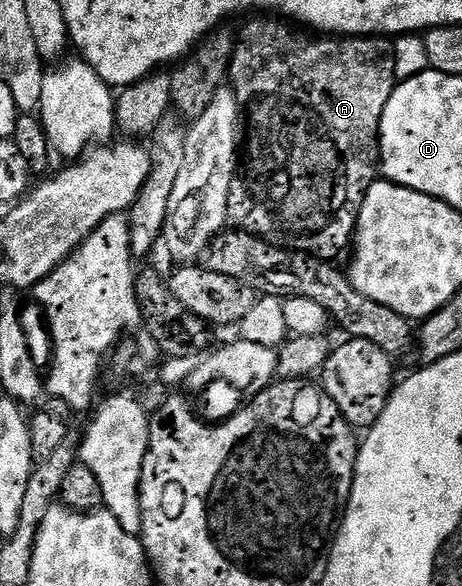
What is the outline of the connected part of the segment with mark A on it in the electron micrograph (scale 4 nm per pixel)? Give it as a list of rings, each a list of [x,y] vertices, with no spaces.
[[[252,17],[244,28],[236,31],[236,48],[228,63],[230,86],[236,92],[240,110],[242,132],[242,158],[238,163],[238,174],[232,183],[232,195],[228,199],[228,223],[237,231],[257,235],[275,247],[301,251],[325,261],[339,260],[344,250],[349,250],[356,234],[356,219],[364,204],[366,193],[381,174],[380,126],[382,113],[386,113],[386,101],[394,93],[397,77],[394,73],[395,42],[378,35],[341,35],[339,37],[317,37],[280,17]]]

